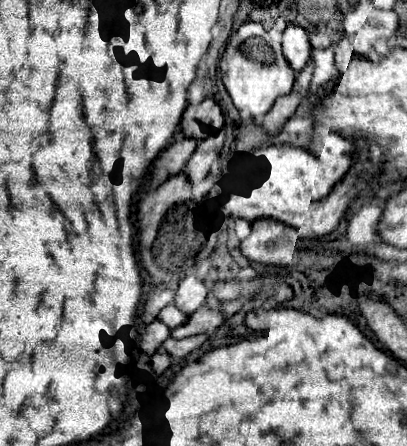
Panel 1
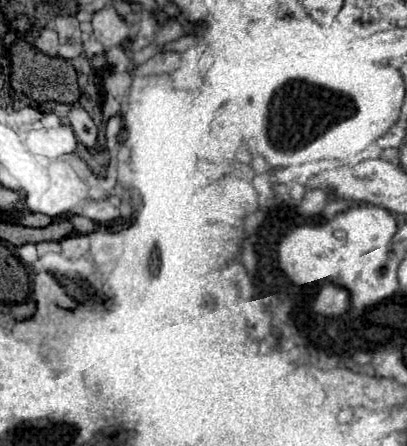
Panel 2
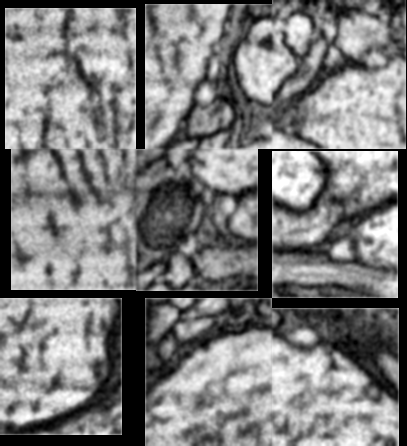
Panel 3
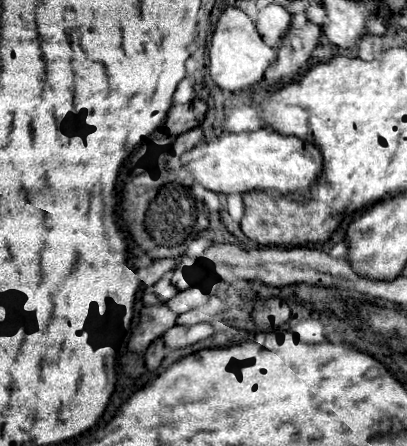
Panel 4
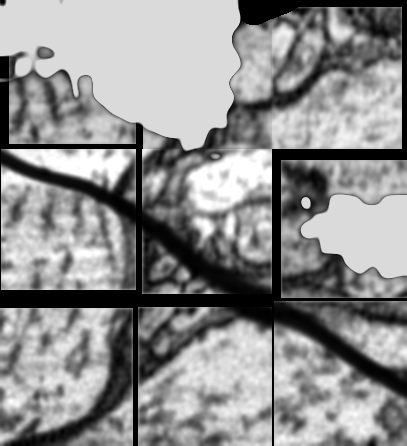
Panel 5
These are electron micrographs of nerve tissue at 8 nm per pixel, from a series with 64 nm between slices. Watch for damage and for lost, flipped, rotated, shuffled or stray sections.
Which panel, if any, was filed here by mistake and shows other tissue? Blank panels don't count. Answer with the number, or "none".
2

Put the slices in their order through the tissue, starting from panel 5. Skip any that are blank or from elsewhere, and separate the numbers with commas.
5, 4, 3, 1

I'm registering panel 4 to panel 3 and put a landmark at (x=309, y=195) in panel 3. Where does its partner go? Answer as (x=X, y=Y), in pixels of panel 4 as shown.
(x=313, y=189)

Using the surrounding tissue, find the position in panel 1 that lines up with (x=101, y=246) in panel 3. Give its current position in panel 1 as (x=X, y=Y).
(x=89, y=263)

